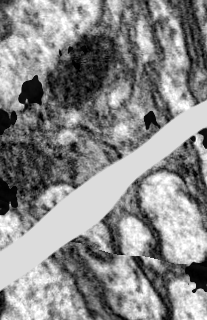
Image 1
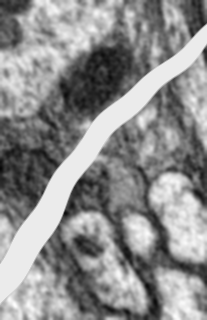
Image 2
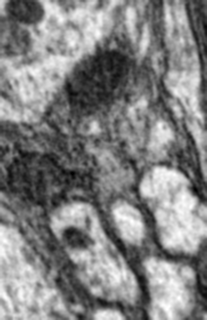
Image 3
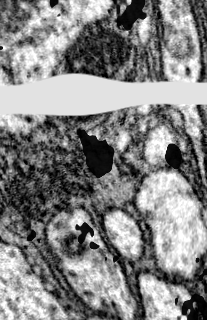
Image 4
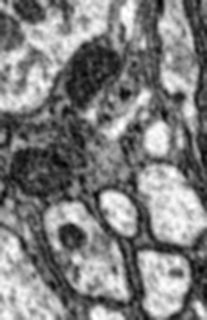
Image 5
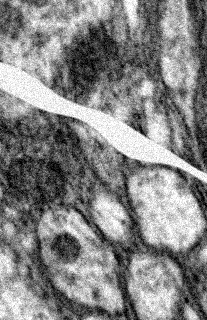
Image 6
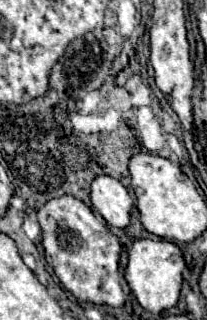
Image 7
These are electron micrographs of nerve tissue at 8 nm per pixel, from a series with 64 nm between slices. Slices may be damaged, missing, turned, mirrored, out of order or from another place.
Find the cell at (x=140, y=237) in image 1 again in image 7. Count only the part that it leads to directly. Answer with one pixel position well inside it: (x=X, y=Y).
(x=109, y=196)

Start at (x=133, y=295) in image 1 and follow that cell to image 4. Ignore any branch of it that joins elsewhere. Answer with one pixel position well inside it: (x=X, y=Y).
(x=95, y=274)

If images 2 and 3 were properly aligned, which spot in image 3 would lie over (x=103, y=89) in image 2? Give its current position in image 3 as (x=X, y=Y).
(x=108, y=94)

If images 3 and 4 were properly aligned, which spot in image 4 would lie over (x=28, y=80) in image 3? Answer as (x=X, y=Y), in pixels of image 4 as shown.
(x=29, y=61)

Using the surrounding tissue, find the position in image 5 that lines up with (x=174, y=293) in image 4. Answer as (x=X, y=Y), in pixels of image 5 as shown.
(x=175, y=265)

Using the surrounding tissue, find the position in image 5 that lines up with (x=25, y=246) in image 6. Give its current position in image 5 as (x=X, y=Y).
(x=30, y=236)

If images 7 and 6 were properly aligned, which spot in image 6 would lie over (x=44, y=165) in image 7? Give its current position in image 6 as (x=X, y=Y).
(x=40, y=173)

